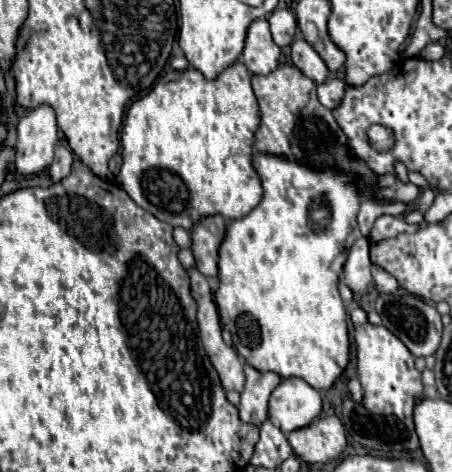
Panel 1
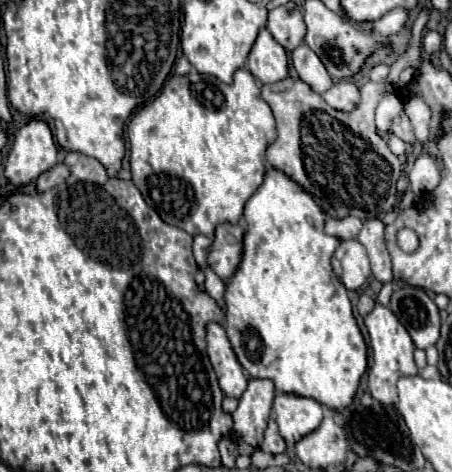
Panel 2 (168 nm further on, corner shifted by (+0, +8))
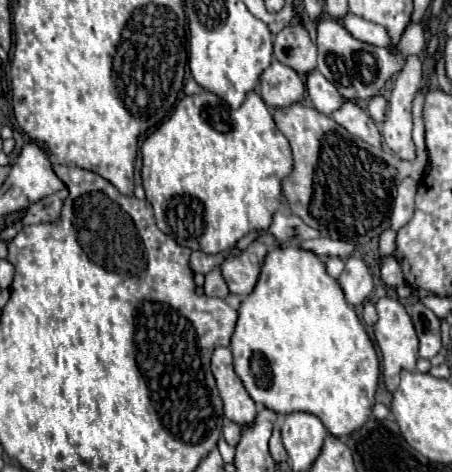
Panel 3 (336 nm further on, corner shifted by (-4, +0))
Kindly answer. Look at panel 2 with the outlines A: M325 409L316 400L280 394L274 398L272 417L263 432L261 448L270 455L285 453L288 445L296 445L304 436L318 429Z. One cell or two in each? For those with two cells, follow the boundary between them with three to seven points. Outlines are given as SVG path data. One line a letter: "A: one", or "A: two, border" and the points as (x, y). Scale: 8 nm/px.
A: two, border (272, 416), (279, 434), (287, 445)

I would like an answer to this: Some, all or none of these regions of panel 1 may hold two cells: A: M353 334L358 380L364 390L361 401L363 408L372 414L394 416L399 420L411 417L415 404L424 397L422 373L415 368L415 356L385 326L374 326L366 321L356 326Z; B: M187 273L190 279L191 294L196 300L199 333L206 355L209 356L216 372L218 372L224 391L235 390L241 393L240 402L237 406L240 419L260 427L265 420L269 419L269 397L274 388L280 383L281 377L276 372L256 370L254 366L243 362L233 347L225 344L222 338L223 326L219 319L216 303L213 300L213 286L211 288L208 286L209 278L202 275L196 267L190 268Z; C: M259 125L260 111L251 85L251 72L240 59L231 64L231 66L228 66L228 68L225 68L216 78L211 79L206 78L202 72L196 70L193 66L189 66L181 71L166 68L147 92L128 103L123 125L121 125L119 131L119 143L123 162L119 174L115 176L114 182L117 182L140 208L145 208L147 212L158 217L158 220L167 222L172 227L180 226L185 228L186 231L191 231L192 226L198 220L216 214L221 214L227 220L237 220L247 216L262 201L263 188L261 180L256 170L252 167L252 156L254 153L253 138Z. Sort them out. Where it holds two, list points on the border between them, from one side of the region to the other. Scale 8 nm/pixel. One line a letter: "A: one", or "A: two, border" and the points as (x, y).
A: one
B: two, border (244, 362), (242, 364), (244, 384), (241, 393)
C: one

